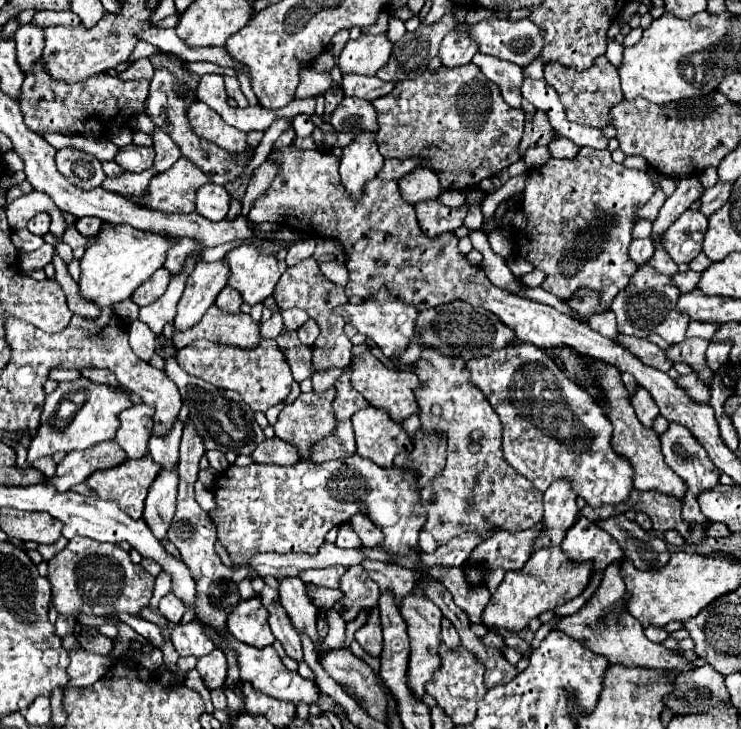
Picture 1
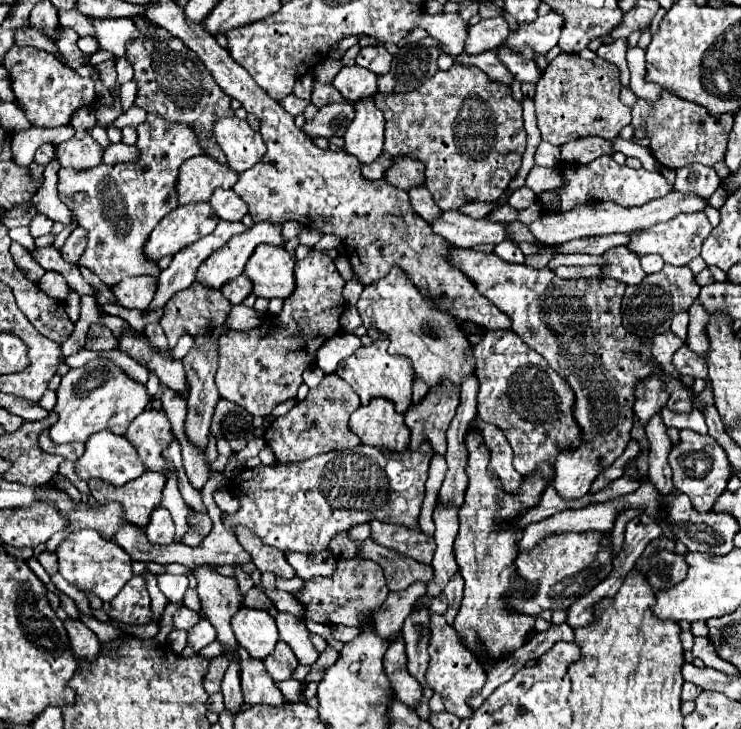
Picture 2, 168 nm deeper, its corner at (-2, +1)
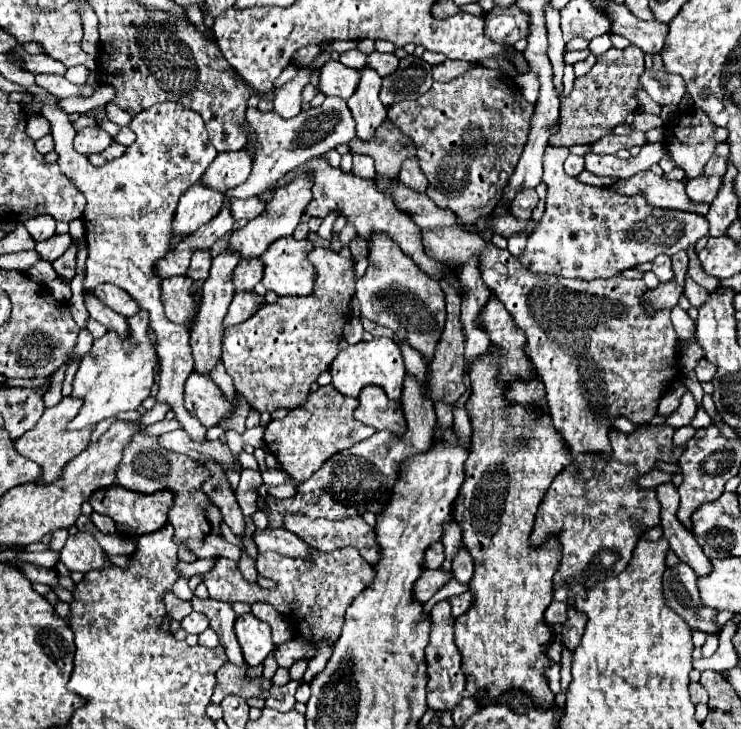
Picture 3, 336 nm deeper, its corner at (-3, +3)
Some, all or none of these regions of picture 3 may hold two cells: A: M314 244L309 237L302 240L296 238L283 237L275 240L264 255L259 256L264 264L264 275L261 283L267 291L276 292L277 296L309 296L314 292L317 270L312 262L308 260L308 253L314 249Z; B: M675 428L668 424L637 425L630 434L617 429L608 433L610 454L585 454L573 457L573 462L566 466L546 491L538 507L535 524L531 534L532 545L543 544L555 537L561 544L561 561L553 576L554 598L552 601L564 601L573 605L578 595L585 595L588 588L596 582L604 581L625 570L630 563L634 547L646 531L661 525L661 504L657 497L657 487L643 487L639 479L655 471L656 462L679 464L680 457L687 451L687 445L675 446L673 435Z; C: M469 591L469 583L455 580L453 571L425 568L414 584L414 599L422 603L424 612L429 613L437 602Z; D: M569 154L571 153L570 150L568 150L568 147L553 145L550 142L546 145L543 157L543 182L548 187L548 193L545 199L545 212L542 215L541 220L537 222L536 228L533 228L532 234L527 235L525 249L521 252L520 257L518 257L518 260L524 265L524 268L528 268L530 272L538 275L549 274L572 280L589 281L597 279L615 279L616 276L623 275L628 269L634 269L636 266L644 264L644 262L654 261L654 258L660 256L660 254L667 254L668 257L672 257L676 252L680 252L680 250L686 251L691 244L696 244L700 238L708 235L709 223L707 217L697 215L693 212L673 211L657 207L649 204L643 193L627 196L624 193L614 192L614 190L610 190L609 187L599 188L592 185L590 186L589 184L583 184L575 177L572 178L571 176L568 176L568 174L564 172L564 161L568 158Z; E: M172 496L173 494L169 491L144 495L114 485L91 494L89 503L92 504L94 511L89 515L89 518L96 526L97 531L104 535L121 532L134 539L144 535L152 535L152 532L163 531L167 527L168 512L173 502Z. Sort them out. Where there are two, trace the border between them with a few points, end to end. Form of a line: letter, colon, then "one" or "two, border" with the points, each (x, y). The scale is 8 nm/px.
A: one
B: one
C: two, border (453, 579), (450, 579), (423, 605)
D: one
E: two, border (94, 511), (109, 516), (118, 531)

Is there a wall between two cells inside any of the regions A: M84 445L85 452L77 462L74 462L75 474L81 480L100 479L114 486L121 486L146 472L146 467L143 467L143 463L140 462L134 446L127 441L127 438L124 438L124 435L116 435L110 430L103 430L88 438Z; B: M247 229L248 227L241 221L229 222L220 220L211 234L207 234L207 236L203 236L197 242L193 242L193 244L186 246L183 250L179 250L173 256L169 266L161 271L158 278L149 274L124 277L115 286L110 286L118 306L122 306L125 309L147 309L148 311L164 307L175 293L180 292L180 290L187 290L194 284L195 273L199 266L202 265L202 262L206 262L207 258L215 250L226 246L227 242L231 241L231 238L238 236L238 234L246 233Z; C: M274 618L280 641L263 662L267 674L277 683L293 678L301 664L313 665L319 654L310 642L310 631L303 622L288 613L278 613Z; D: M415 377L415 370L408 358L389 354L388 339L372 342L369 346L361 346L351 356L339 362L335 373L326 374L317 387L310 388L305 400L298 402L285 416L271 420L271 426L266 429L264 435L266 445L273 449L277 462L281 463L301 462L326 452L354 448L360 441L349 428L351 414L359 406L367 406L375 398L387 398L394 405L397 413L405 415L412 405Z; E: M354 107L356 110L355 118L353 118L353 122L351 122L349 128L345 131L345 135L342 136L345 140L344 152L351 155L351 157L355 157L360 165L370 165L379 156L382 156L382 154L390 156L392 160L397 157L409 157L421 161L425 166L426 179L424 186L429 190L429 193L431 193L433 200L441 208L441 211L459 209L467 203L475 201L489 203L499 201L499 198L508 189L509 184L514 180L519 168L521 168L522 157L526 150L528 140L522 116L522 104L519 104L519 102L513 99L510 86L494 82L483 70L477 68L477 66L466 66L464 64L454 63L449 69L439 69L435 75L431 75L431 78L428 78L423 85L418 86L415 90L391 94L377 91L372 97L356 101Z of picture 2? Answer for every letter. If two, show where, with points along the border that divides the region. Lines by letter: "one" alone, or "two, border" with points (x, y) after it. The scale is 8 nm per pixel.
A: one
B: two, border (158, 278), (156, 292), (147, 308)
C: two, border (280, 641), (284, 641), (290, 647), (300, 664)
D: two, border (334, 373), (352, 389), (362, 404)
E: two, border (372, 97), (371, 101), (380, 111), (385, 122), (383, 153)

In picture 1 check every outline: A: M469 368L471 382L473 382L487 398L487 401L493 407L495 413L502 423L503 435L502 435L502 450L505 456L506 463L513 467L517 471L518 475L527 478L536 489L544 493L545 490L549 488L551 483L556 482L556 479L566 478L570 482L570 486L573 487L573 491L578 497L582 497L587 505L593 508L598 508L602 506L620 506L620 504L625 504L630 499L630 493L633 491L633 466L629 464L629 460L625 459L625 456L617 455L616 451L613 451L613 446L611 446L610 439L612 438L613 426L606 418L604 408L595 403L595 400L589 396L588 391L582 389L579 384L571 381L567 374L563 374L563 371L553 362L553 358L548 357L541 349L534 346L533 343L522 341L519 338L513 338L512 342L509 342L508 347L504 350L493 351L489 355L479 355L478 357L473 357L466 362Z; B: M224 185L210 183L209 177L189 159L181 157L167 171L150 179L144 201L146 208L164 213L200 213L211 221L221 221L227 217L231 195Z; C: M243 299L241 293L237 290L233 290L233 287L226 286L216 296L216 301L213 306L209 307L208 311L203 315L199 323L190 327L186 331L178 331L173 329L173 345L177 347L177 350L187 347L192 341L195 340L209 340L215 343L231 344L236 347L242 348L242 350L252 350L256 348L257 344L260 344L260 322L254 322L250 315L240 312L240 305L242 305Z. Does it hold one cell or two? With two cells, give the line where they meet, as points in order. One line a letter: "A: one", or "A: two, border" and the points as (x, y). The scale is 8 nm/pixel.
A: one
B: two, border (209, 183), (206, 182), (196, 191), (196, 211)
C: two, border (213, 304), (228, 312), (239, 312)

